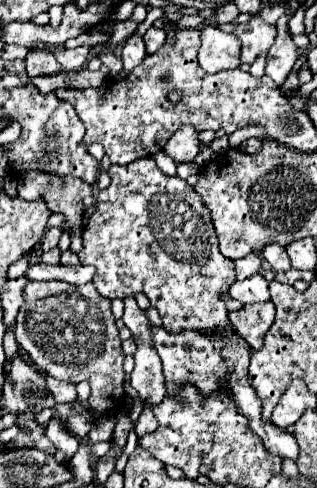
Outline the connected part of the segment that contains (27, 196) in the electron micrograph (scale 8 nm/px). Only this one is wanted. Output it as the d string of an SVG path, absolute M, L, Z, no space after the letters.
M27 172L25 176L19 178L17 182L17 192L19 192L19 198L23 200L39 200L43 198L47 202L47 208L51 212L57 212L57 214L63 214L65 222L63 222L63 230L67 234L83 234L83 230L87 228L89 224L89 216L93 214L93 208L95 208L95 198L93 198L93 188L89 184L85 184L83 180L77 180L73 176L49 176L45 172Z

